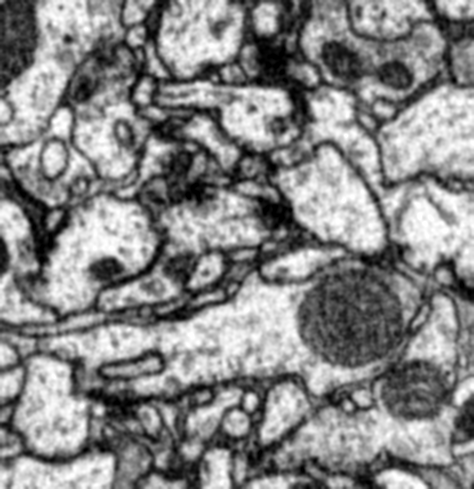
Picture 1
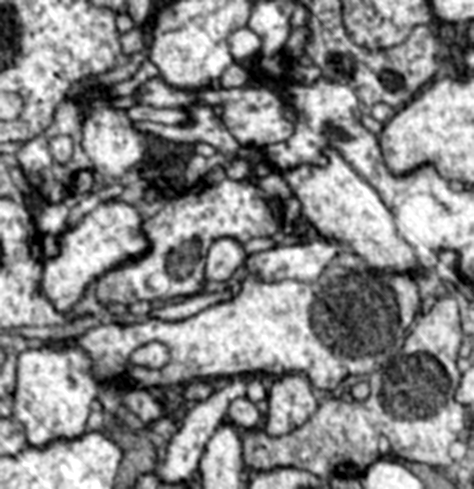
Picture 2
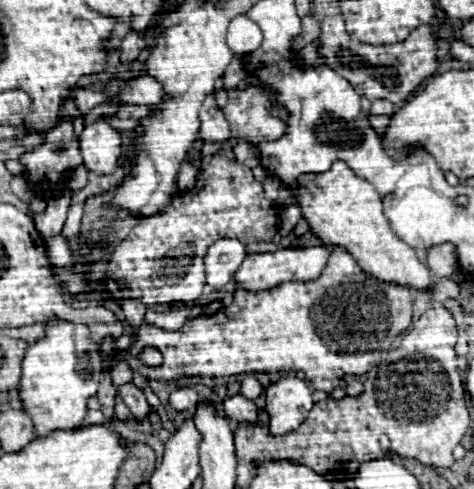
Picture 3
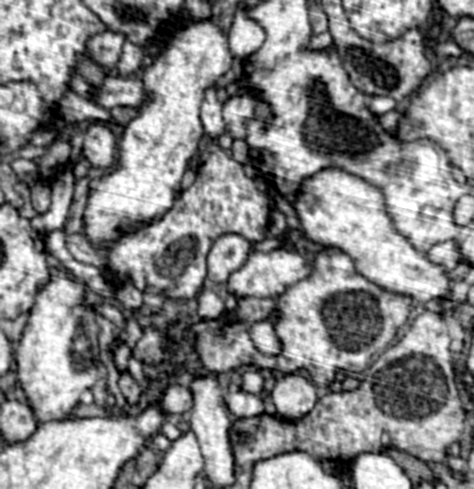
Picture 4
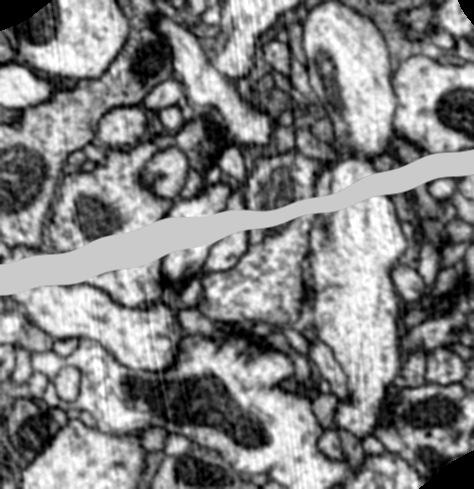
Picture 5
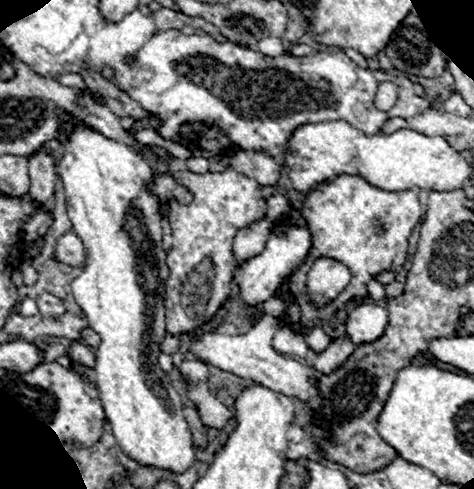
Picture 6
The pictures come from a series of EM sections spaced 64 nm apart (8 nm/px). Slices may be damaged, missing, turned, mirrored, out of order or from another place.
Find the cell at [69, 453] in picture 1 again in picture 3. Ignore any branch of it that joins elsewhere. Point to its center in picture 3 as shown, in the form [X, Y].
[62, 370]

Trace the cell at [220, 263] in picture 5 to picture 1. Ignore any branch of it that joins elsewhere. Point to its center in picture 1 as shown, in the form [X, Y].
[210, 270]

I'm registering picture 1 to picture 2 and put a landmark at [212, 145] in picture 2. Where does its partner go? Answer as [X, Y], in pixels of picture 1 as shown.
[209, 146]

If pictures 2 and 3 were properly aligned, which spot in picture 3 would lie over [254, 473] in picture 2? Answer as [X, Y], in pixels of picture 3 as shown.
[250, 477]

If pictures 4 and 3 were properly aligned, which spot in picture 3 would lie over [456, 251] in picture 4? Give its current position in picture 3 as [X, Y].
[453, 249]

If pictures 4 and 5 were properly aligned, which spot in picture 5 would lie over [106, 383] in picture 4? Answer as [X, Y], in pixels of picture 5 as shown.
[286, 39]

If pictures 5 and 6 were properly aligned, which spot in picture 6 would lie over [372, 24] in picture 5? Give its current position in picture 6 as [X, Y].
[139, 471]

